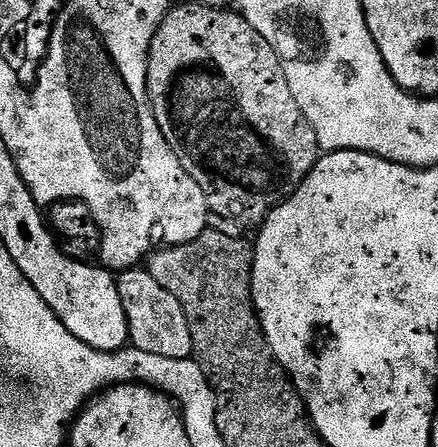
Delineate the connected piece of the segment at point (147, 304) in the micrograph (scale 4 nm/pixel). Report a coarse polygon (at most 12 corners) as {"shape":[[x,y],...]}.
{"shape":[[147,269],[119,272],[131,346],[192,358],[186,313]]}

